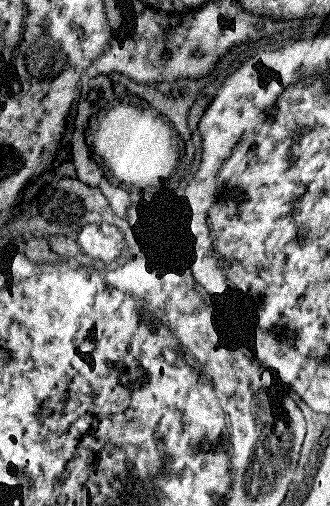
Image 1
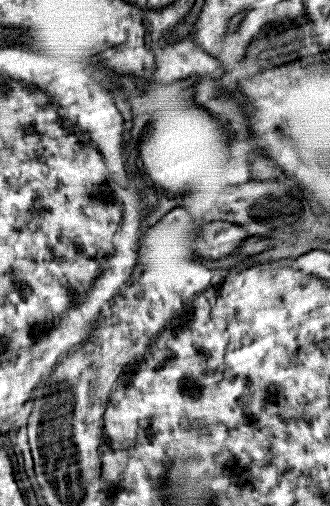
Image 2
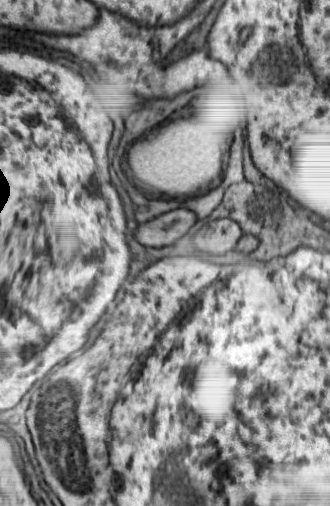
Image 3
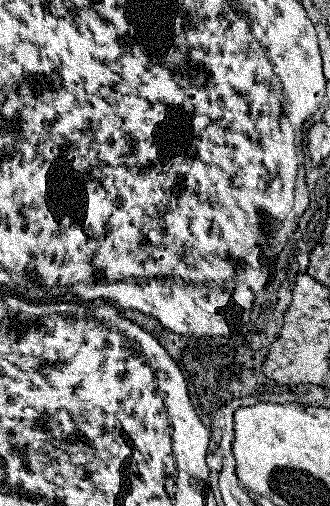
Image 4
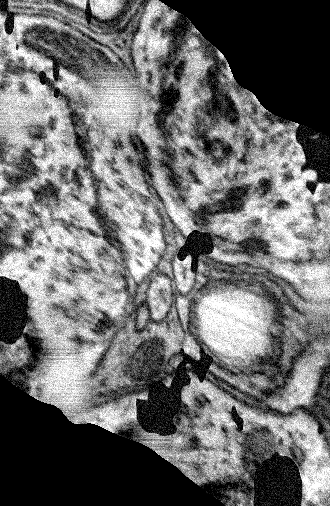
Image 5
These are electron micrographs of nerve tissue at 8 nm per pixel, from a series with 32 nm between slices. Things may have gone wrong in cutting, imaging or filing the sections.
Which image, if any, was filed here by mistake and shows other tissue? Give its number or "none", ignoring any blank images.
4

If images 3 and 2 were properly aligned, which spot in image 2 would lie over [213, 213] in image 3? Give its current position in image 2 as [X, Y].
[204, 214]

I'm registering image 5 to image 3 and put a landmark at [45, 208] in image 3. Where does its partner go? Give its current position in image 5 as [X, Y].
[264, 176]

